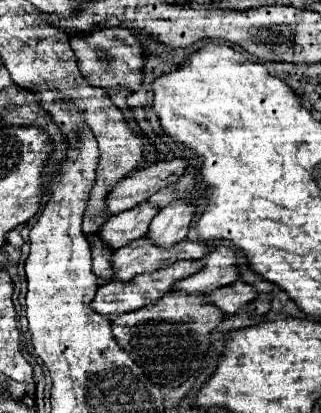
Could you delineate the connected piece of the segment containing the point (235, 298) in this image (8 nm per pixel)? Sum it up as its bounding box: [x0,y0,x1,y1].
[206,281,258,315]

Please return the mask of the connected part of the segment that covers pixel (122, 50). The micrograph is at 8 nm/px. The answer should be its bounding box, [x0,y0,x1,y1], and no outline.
[70,27,144,91]

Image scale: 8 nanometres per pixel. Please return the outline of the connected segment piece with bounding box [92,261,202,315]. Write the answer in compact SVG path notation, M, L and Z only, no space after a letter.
M178 261L170 267L164 267L164 269L158 269L154 273L144 273L144 275L136 275L134 279L130 281L110 281L106 285L100 285L94 301L92 301L92 307L100 313L100 315L120 315L120 313L130 313L130 311L136 311L152 301L158 301L162 299L166 293L170 293L174 289L174 283L184 279L184 277L190 277L194 275L196 271L200 271L202 263L200 261Z

